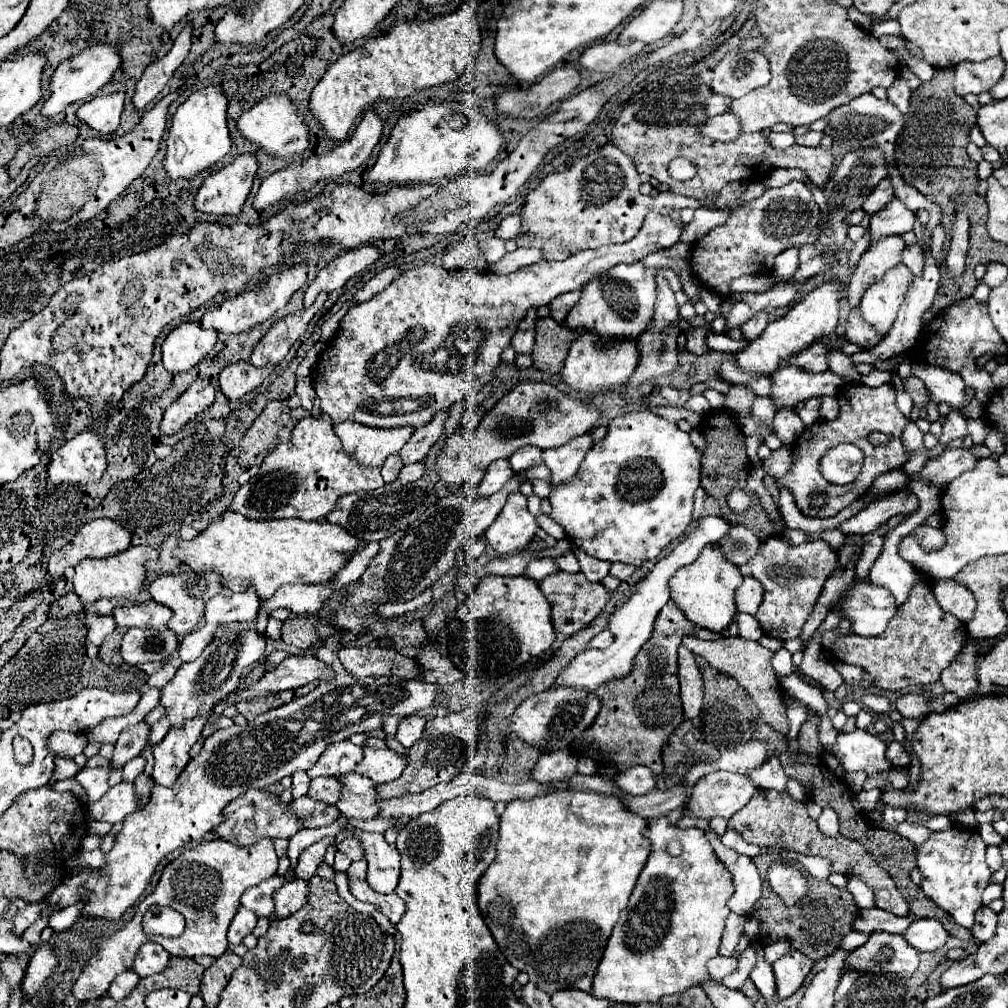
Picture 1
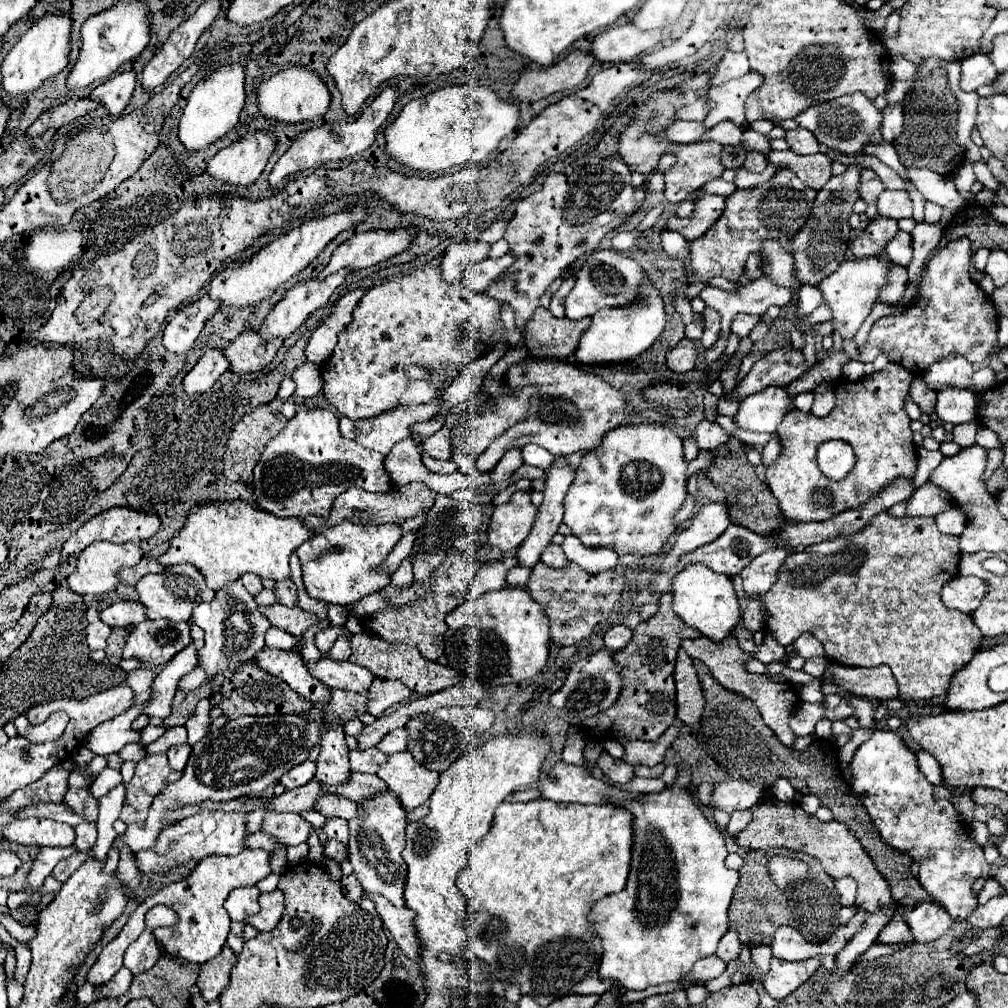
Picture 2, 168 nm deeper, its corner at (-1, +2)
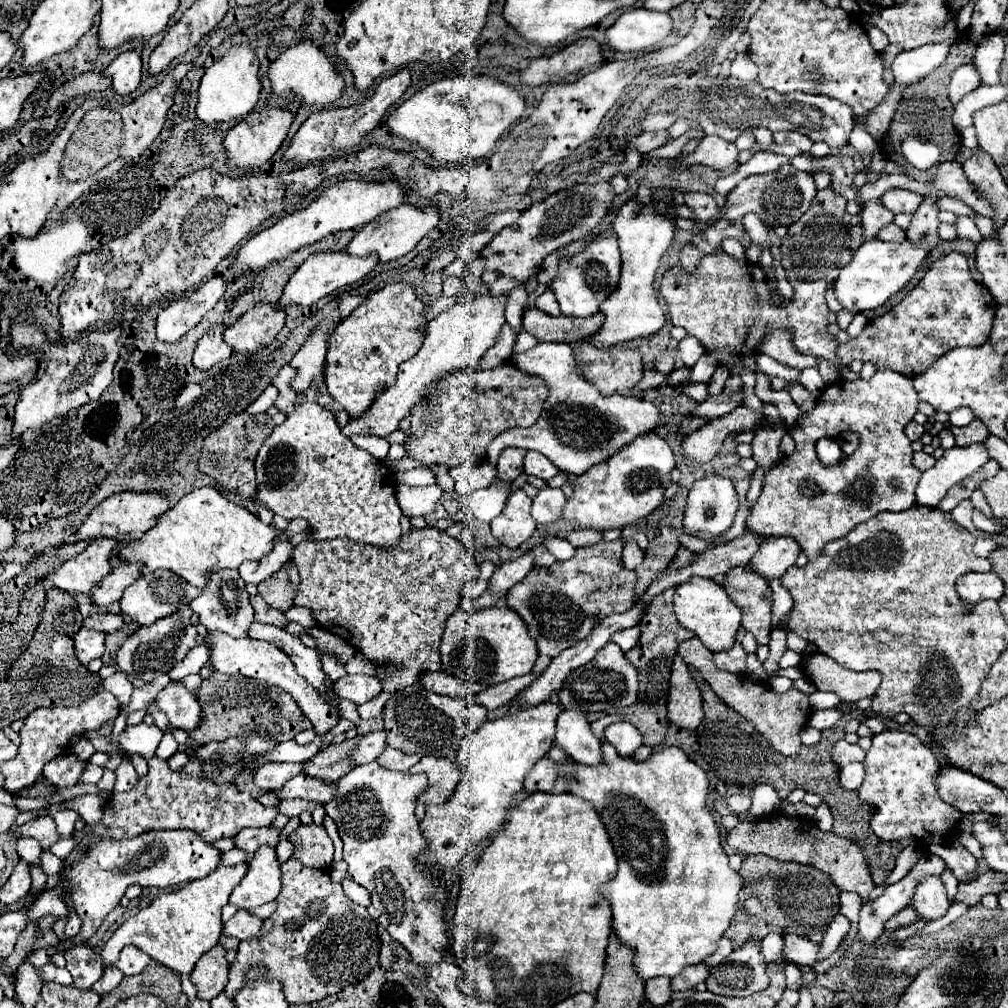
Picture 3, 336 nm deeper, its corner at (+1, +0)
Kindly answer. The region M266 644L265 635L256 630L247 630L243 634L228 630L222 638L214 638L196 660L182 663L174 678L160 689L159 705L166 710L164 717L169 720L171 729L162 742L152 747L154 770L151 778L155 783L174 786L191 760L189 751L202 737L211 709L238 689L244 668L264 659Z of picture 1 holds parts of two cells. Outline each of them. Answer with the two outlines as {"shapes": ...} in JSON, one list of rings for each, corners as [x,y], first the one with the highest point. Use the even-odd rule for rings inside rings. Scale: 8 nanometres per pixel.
{"shapes":[[[[228,630],[222,638],[214,638],[196,660],[182,663],[170,682],[160,689],[159,705],[164,707],[164,717],[171,729],[181,729],[192,718],[199,718],[213,709],[216,703],[238,689],[244,668],[264,659],[265,635],[256,630],[239,634]]],[[[210,712],[190,719],[181,729],[170,729],[164,740],[152,747],[154,770],[151,778],[155,783],[166,787],[174,786],[178,776],[190,762],[189,751],[202,737],[202,730],[207,726],[209,716]]]]}

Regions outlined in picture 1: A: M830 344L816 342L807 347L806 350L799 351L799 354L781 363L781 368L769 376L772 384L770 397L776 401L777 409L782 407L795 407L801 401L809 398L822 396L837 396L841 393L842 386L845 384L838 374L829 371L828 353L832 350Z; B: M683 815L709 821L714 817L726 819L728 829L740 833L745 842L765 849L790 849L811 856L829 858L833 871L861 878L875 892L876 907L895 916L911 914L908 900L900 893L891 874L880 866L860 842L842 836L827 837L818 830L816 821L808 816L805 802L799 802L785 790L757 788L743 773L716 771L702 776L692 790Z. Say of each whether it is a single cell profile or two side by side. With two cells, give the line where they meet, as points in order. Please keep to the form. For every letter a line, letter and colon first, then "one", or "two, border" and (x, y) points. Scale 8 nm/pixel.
A: two, border (781, 366), (793, 364), (799, 365), (809, 372), (828, 371)
B: two, border (757, 788), (749, 800), (726, 820)

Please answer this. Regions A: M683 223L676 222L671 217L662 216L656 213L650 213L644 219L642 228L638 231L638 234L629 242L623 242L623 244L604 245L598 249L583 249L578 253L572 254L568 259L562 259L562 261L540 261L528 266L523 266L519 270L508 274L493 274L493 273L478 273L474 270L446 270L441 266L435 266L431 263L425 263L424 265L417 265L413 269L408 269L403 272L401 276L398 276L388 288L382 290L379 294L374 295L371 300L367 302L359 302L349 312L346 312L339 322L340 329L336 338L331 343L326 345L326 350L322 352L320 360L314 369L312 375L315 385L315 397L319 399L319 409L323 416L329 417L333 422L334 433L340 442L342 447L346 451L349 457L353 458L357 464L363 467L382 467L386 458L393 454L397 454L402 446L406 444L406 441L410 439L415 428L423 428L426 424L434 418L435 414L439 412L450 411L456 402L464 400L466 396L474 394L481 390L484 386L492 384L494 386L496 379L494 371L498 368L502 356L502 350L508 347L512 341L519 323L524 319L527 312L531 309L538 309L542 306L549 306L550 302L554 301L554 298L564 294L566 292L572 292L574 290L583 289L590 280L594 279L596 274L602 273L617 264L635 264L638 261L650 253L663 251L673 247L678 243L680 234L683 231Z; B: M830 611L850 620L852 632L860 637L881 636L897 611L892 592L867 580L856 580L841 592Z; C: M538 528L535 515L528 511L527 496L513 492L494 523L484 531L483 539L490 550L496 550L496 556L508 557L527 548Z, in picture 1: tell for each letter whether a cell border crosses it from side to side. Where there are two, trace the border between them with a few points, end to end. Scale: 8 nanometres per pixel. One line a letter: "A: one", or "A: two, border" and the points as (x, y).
A: two, border (333, 423), (350, 419), (371, 427), (408, 426), (413, 429)
B: one
C: one

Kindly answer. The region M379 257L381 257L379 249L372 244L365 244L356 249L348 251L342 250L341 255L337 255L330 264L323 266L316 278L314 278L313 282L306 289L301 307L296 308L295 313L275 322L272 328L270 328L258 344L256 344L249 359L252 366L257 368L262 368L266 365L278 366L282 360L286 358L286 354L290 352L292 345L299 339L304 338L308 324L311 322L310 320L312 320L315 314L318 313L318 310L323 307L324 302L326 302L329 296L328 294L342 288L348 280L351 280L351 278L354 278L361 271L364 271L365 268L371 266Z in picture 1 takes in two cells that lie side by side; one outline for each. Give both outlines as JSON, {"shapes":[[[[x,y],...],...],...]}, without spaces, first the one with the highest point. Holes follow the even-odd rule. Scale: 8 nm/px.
{"shapes":[[[[372,244],[361,245],[348,251],[342,250],[341,255],[337,255],[330,264],[320,269],[303,295],[304,301],[301,308],[310,308],[321,292],[330,294],[342,288],[348,280],[371,266],[379,257],[381,257],[379,249]]],[[[321,292],[310,308],[296,308],[295,313],[275,322],[252,351],[249,359],[252,366],[257,368],[266,365],[278,366],[286,358],[292,345],[304,338],[310,320],[323,307],[328,296],[328,293]]]]}

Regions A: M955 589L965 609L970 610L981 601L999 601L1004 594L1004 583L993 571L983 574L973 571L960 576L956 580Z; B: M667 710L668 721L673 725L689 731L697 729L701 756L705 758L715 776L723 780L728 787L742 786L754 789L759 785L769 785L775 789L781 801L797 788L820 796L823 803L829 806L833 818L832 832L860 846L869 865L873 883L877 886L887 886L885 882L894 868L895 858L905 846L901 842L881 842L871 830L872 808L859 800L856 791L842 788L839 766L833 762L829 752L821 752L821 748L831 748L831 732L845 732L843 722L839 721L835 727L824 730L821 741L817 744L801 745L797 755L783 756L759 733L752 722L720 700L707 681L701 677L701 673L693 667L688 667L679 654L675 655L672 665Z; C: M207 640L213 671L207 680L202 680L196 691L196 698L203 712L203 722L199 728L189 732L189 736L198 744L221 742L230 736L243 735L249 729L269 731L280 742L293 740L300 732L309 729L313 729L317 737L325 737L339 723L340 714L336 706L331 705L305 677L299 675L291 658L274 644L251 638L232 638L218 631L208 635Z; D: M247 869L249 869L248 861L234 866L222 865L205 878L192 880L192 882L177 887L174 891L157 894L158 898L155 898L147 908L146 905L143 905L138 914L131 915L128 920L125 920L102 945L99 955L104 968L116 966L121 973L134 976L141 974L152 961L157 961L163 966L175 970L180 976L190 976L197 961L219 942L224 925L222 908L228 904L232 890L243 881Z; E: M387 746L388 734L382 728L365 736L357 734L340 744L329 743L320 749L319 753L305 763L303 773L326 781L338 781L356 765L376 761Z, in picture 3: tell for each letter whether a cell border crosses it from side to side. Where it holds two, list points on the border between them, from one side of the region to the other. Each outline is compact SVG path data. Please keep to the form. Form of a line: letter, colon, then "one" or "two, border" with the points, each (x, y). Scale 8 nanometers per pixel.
A: one
B: two, border (690, 667), (689, 670), (692, 678), (701, 694), (703, 712), (703, 718), (696, 728)
C: two, border (213, 670), (225, 674), (240, 674), (282, 689), (293, 699), (312, 728)
D: two, border (153, 960), (137, 945), (127, 944), (120, 950), (116, 965)
E: two, border (364, 736), (351, 752), (351, 758), (356, 764)

